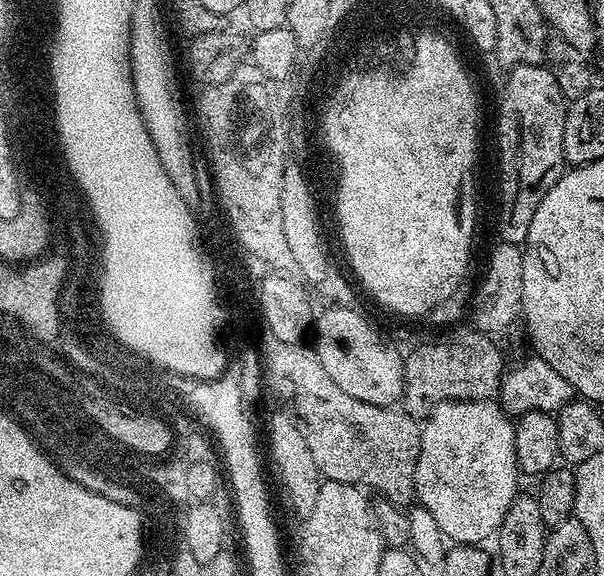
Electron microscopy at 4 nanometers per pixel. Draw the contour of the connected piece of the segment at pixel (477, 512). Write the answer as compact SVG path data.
M450 400L448 402L438 403L436 409L428 415L423 422L421 435L420 457L417 458L416 473L414 474L414 491L415 498L422 506L428 509L429 513L435 518L438 528L442 531L443 536L458 545L478 545L480 541L490 538L500 530L501 523L504 521L509 507L519 494L518 479L520 472L515 455L515 429L513 420L502 410L499 404L491 400Z

